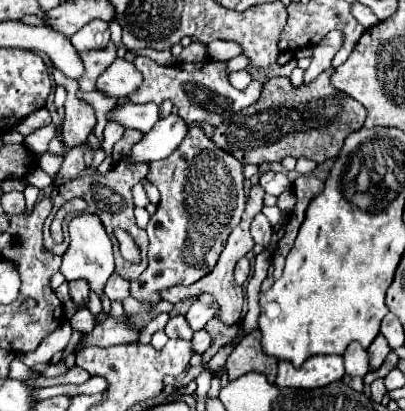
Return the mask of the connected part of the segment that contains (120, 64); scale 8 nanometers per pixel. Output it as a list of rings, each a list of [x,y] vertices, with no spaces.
[[[115,59],[115,63],[97,79],[97,89],[111,97],[129,97],[143,83],[139,69],[127,59]]]

